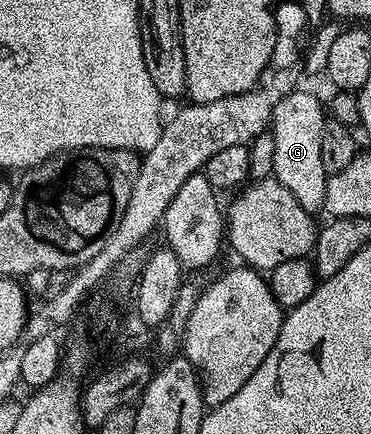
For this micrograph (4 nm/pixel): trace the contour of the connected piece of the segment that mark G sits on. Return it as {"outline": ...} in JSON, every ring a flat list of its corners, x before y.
{"outline":[[295,89,282,97,273,111,270,133,274,137,274,169,272,175,290,193,302,209,313,213,324,211,328,174,322,167,321,146,326,124,326,107,316,95]]}

